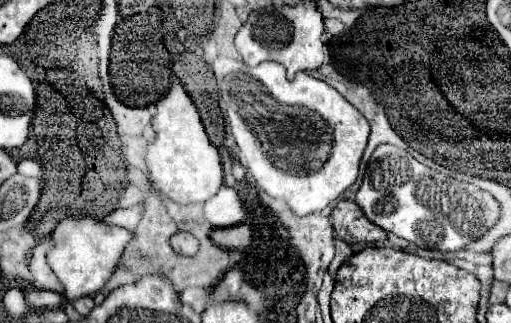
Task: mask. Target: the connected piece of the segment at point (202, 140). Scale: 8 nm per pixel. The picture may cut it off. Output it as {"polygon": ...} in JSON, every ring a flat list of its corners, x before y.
{"polygon":[[173,84,169,94,157,102,157,114,151,120,157,132,155,142,147,148,147,166,151,170,151,188,163,192,179,204,205,202,223,184,221,154,209,140,199,110,181,84]]}

